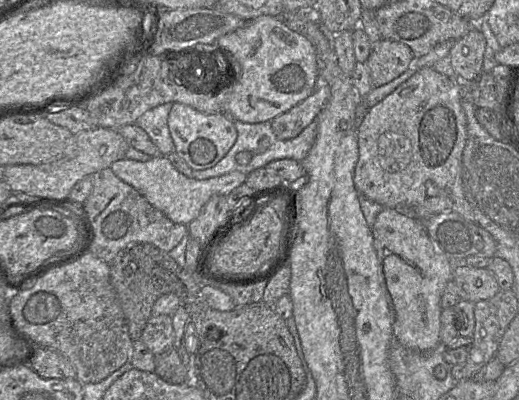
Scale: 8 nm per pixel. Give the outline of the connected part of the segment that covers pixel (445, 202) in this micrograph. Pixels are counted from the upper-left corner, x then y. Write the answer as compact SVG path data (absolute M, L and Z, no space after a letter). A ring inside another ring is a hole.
M423 67L367 111L367 114L357 129L358 160L354 169L353 183L359 195L363 195L382 205L384 208L409 211L412 216L420 221L425 221L431 216L442 212L453 211L461 215L464 219L475 222L475 216L473 215L470 204L465 198L462 187L462 154L467 140L467 120L462 108L462 95L466 85L470 85L470 83L465 83L457 77L449 78L431 67Z

